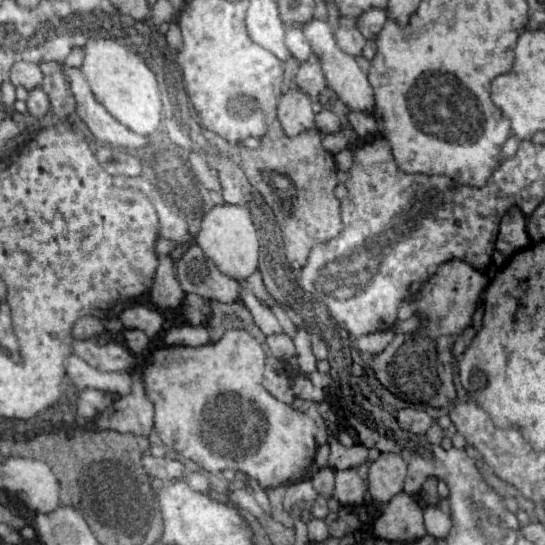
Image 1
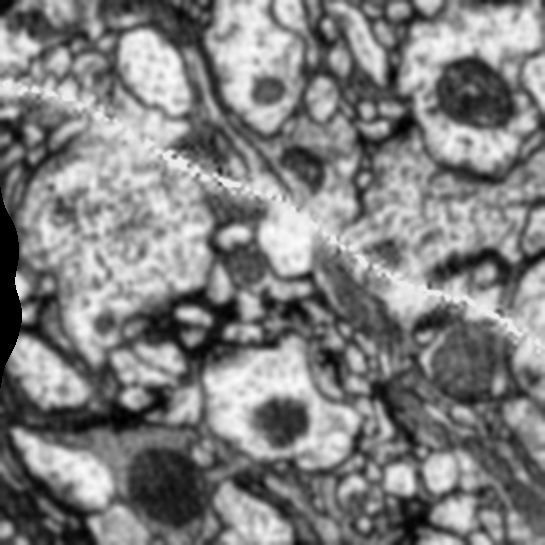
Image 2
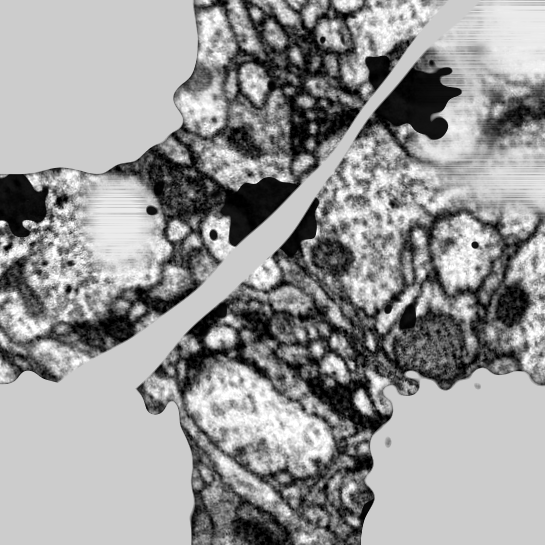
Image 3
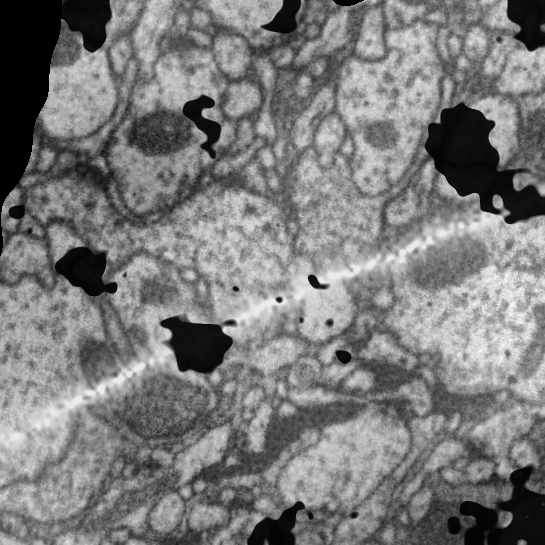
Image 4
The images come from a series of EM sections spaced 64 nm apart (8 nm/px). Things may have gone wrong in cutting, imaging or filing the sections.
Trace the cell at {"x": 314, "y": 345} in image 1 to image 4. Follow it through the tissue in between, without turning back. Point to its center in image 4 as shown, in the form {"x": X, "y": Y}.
{"x": 254, "y": 396}

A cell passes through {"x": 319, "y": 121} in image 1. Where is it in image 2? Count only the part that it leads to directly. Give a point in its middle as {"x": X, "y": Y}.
{"x": 369, "y": 107}

